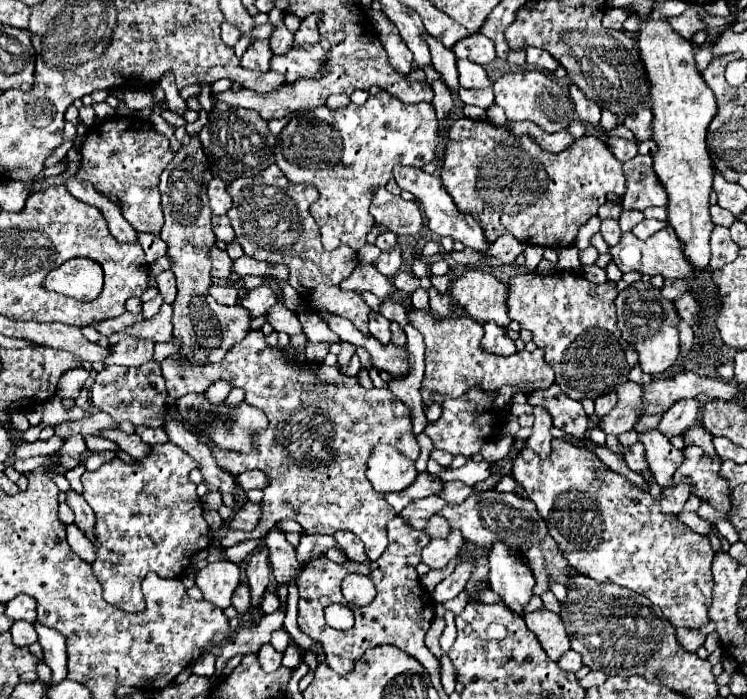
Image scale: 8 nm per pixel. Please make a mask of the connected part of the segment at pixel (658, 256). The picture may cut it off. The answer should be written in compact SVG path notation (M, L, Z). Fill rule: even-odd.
M671 226L655 232L647 240L639 240L633 232L627 232L621 236L621 242L615 246L609 246L611 260L621 268L621 272L641 272L649 276L663 276L663 278L693 278L695 272L689 266L689 262L683 256L683 244L675 236L675 230Z

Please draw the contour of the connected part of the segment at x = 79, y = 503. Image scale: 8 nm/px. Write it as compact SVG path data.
M73 490L67 492L67 500L65 502L69 504L69 508L75 514L75 526L91 540L93 548L97 550L99 548L99 542L95 542L95 514L93 514L91 506L85 502L83 496L75 494Z

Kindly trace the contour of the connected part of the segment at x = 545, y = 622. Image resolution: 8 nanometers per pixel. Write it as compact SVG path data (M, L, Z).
M537 610L525 616L525 624L533 634L537 634L539 644L551 660L559 660L559 656L569 650L569 638L557 614L549 610Z

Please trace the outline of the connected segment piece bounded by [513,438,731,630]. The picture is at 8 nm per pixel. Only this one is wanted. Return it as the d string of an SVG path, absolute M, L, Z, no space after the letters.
M553 440L551 454L543 460L533 450L523 448L513 460L513 476L523 486L529 500L535 502L537 512L547 522L547 530L555 542L559 542L559 550L563 550L563 558L583 572L585 576L597 582L611 582L625 586L649 602L663 610L663 616L675 628L691 628L699 630L709 622L707 610L713 602L713 574L711 562L715 552L711 550L709 538L693 532L689 526L679 522L679 514L683 512L689 496L697 496L699 500L707 500L717 511L727 513L731 509L727 478L719 474L721 458L711 458L699 446L683 448L683 464L675 472L675 484L671 488L663 488L659 498L653 498L647 490L641 490L637 484L627 480L625 476L613 472L605 466L593 452L585 448L577 448L565 440Z

